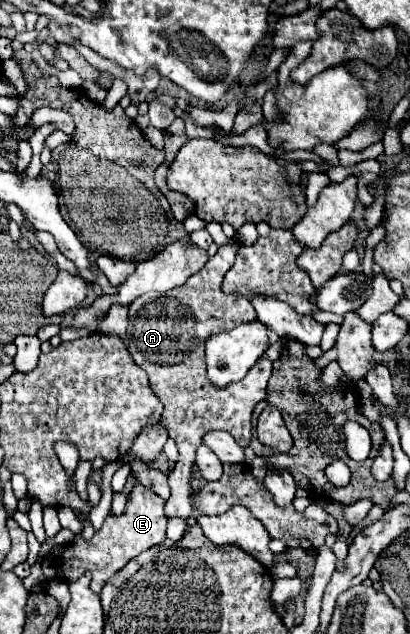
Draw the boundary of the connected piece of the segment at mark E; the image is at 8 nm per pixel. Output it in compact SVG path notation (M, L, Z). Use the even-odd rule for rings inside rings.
M134 485L130 499L126 503L126 509L122 515L110 513L104 519L104 525L94 533L92 539L82 539L80 535L74 535L74 539L64 547L60 559L52 559L56 577L60 581L72 583L78 577L84 575L84 571L92 573L92 591L100 593L106 579L110 579L114 573L118 573L132 557L140 555L142 551L150 549L152 545L158 545L166 539L166 513L164 513L164 499L160 499L156 493L142 485Z

